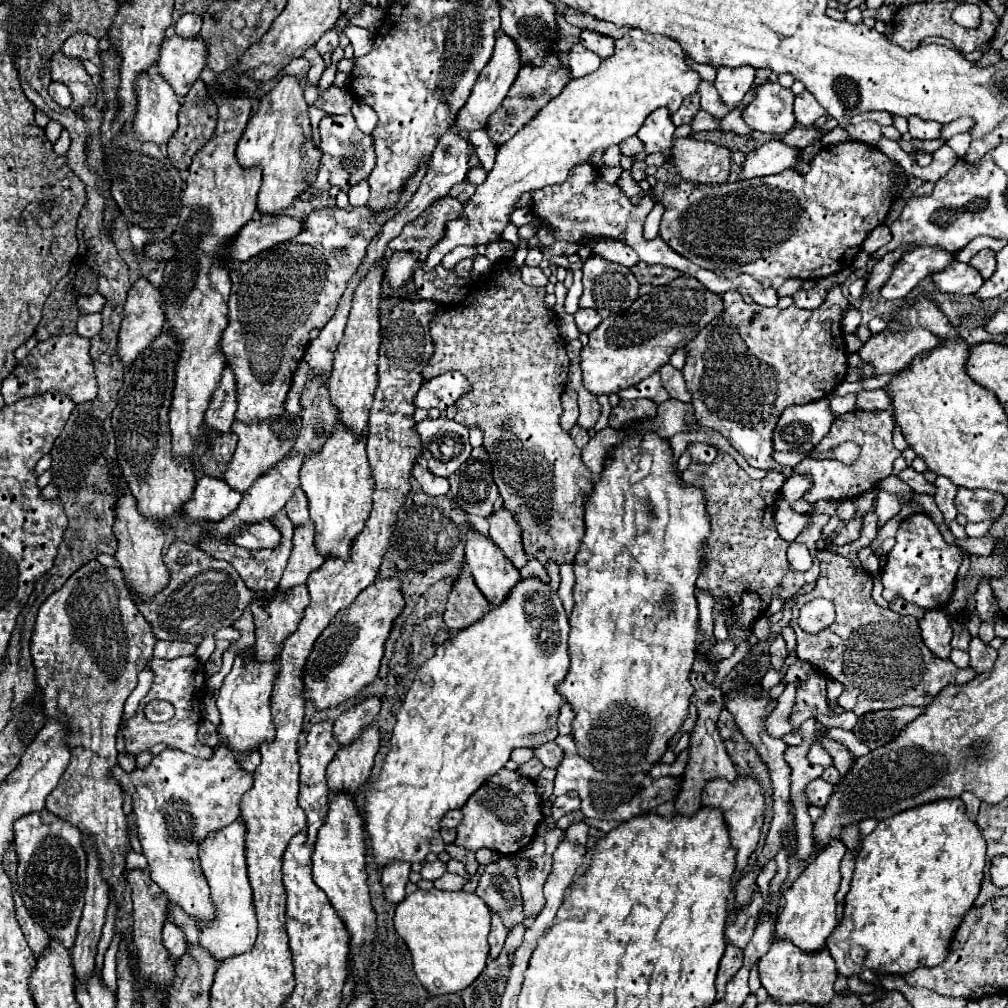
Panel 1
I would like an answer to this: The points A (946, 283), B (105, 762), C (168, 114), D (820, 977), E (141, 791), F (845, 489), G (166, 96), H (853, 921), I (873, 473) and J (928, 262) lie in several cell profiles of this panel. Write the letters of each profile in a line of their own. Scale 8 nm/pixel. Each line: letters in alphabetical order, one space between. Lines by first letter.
A
B
C G
D
E
F I
H
J

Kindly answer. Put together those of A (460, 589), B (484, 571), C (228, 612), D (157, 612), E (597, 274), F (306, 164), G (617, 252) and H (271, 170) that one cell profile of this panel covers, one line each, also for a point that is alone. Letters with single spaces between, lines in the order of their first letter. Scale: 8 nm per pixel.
A
B
C D
E
F H
G

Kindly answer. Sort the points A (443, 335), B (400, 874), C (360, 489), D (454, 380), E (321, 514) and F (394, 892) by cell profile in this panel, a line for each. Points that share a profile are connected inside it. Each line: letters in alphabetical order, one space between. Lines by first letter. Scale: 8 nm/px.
A
B F
C E
D

